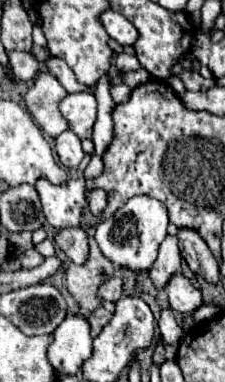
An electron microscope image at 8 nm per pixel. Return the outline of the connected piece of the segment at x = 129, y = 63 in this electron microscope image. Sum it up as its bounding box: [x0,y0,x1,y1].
[115,53,141,73]

